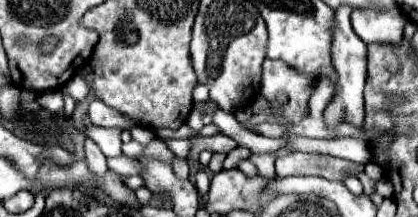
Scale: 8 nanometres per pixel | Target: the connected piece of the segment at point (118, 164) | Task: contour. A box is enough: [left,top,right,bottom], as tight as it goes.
[107,155,141,177]

